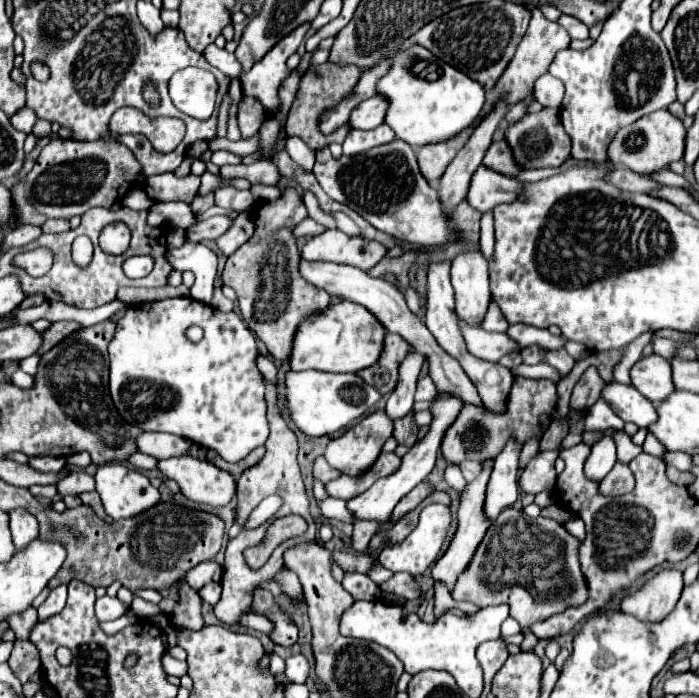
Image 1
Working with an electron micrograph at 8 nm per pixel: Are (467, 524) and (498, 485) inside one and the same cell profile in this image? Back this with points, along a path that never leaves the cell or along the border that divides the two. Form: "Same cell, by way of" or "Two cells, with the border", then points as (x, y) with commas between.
Two cells, with the border (491, 522), (484, 515), (483, 504), (485, 503), (485, 492), (492, 472), (493, 462)

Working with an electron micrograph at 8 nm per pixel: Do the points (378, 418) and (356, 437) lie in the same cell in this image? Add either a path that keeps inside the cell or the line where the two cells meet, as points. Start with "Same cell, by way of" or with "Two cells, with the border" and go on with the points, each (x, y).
Same cell, by way of (367, 427)

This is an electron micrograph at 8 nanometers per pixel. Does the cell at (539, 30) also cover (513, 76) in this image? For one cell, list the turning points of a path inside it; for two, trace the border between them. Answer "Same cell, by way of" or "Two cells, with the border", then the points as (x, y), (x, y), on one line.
Same cell, by way of (524, 52)

